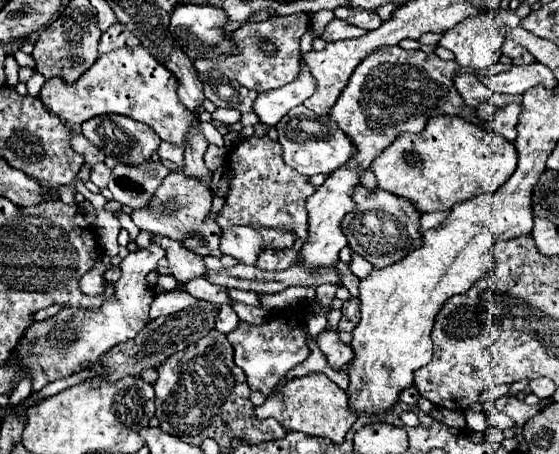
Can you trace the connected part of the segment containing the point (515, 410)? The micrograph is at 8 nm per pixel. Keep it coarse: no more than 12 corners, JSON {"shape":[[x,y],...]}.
{"shape":[[500,396],[498,412],[514,418],[522,428],[532,418],[540,404],[528,406],[516,396]]}

